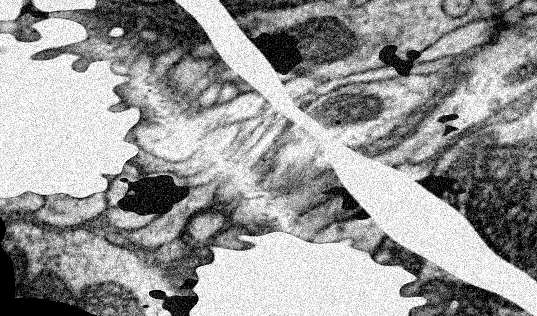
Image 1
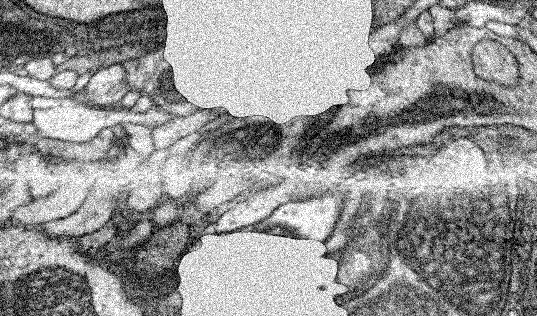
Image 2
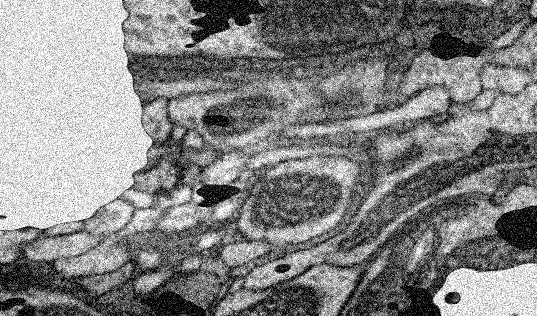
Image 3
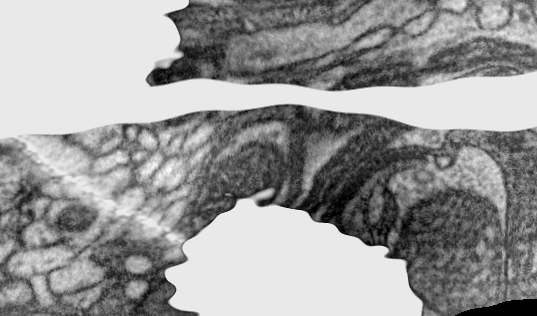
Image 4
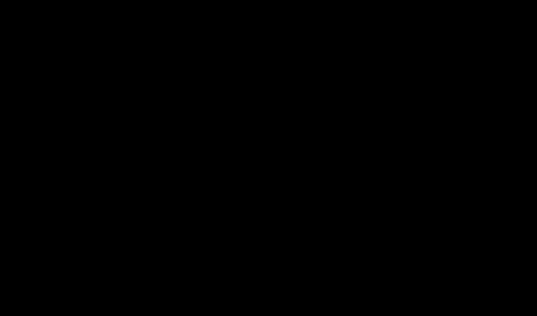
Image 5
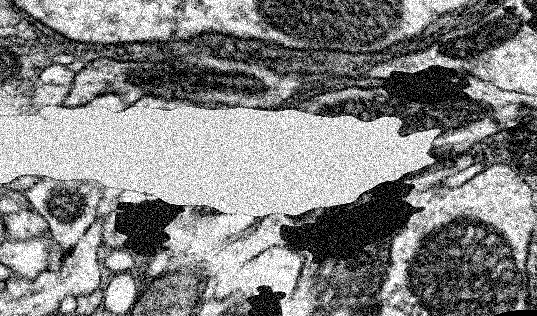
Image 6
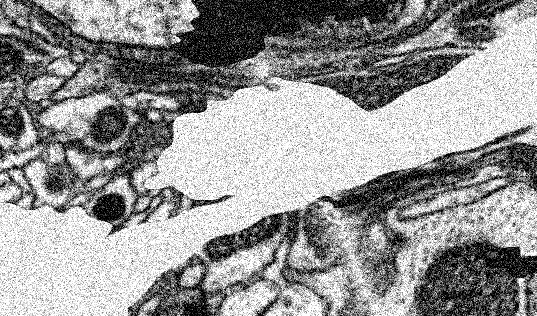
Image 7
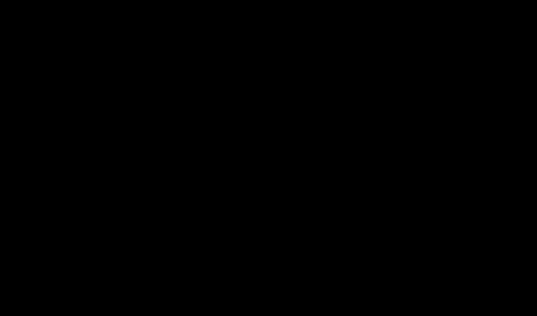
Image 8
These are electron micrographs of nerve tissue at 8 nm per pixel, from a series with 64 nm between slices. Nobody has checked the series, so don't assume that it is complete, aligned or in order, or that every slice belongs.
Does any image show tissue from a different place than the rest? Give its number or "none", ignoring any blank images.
none

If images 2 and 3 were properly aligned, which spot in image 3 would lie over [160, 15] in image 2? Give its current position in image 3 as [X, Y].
[207, 57]

